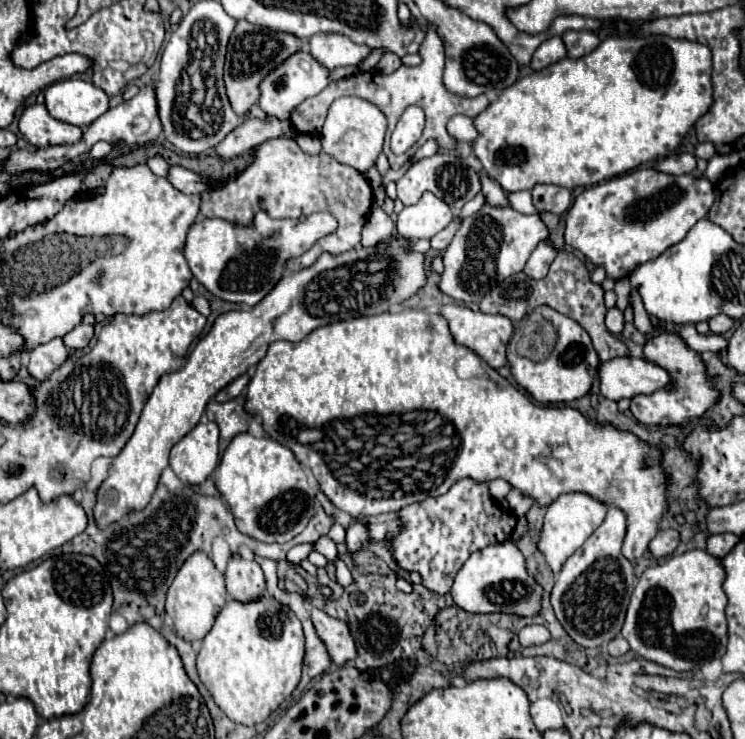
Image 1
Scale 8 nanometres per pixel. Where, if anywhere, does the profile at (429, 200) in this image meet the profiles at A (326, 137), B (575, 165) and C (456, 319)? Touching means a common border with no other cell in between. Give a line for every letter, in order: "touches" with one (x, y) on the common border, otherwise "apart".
A: apart
B: apart
C: apart

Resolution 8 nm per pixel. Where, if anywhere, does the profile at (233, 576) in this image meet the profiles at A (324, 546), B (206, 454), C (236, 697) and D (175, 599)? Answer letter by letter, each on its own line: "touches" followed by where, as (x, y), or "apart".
A: apart
B: apart
C: touches (247, 600)
D: touches (225, 585)

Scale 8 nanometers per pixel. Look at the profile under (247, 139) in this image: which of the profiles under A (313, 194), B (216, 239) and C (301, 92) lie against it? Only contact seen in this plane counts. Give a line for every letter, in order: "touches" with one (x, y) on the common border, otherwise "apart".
A: touches (274, 139)
B: apart
C: touches (277, 117)

